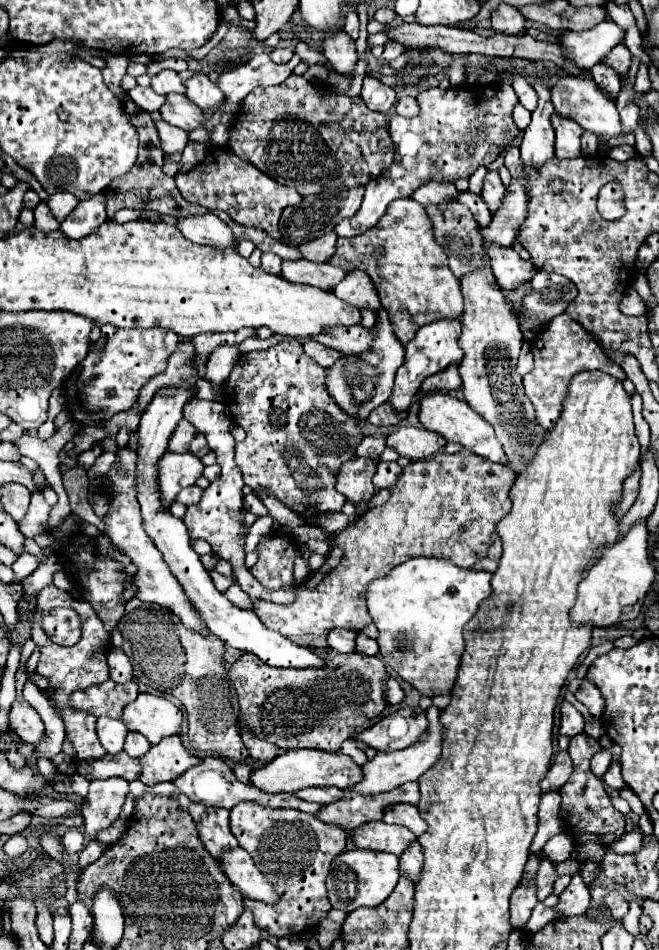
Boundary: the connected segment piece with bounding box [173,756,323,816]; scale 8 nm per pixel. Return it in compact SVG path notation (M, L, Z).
M205 758L199 766L193 766L189 768L189 772L185 772L183 776L179 776L177 780L173 780L173 784L177 786L177 790L181 794L185 794L191 802L201 802L205 806L215 806L215 808L227 808L231 810L235 804L239 802L245 802L245 800L253 800L253 802L259 802L259 804L265 804L265 806L271 806L271 808L295 808L295 810L303 810L311 816L317 816L323 808L323 804L317 804L317 802L305 802L305 800L299 800L295 794L271 794L271 792L265 792L261 788L255 788L253 784L241 784L231 766L221 760L221 758Z

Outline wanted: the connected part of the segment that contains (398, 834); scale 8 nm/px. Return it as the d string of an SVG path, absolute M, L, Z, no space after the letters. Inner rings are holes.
M369 822L361 824L357 828L357 840L353 844L357 848L369 848L379 852L391 852L395 856L401 856L405 848L409 848L417 836L409 832L405 826L397 824L385 824L385 822Z

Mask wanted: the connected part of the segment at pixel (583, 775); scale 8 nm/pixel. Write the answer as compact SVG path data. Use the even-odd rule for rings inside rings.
M585 732L573 736L571 742L569 742L569 756L573 758L573 774L561 786L559 792L561 792L561 798L563 798L561 816L565 816L567 832L573 836L575 844L585 842L585 840L597 840L603 846L607 846L607 844L611 844L613 840L617 840L619 836L625 834L625 816L611 804L611 798L609 798L609 794L605 790L605 784L603 784L603 778L595 776L591 772L591 766L589 766L591 758L599 750L601 750L599 742ZM585 836L589 836L589 838L585 838Z

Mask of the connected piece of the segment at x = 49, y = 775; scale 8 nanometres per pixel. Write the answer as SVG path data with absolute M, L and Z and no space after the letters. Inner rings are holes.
M39 758L37 760L37 766L41 774L45 776L45 779L47 780L47 782L49 783L53 782L56 774L55 765L48 759Z

